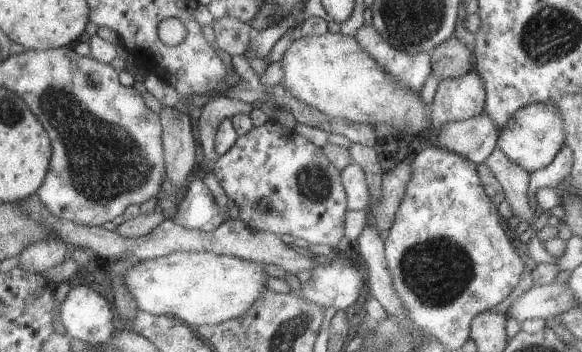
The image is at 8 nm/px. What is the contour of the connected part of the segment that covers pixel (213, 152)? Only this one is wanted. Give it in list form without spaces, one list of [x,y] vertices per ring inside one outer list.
[[[219,94],[201,108],[198,114],[198,134],[205,158],[215,162],[220,157],[216,149],[216,134],[221,121],[227,117],[234,117],[237,113],[251,114],[251,110],[253,103],[223,94]]]

